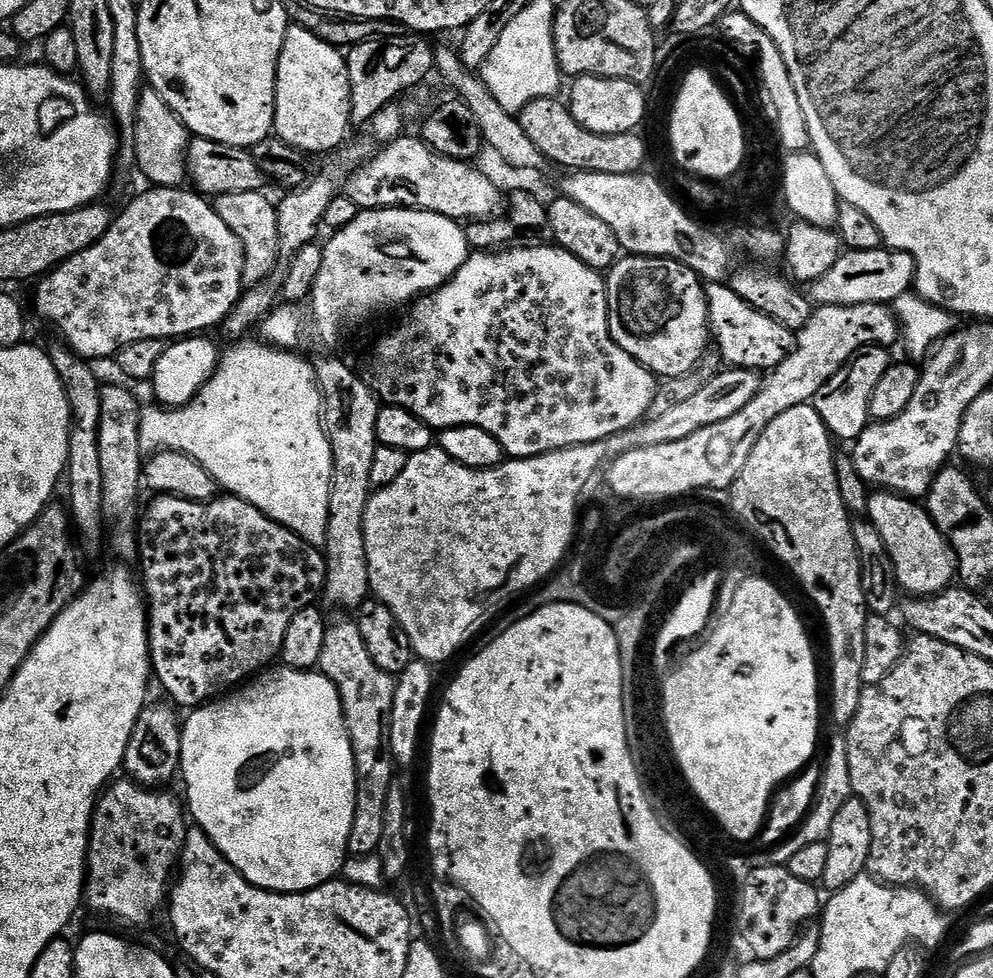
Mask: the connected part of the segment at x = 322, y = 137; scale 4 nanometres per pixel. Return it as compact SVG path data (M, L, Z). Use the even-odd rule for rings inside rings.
M289 23L276 67L274 135L300 152L332 152L347 138L351 124L352 95L345 53L302 25Z

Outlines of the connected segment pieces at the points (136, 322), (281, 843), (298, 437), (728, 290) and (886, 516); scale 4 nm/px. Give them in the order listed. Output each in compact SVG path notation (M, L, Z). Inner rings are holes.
M152 186L147 190L149 192L134 197L121 212L118 212L112 221L110 230L106 230L106 234L100 241L94 246L90 246L82 254L74 254L74 258L59 264L35 285L35 287L37 286L35 315L40 317L48 328L56 328L57 334L60 335L57 337L87 362L104 360L107 356L115 357L120 349L139 340L172 342L177 338L191 338L197 334L207 333L207 328L212 328L215 324L216 327L223 325L224 319L228 317L232 307L239 302L242 289L245 287L242 242L238 242L238 238L234 238L234 230L230 230L230 226L226 226L226 222L222 222L222 218L218 218L215 207L203 195L192 190L184 192L183 187L158 188Z
M285 666L275 668L261 671L259 675L249 679L243 686L237 687L231 694L221 695L187 713L180 733L182 754L180 755L179 775L182 780L184 776L184 784L188 787L186 808L191 819L212 839L220 853L251 884L265 888L267 892L309 892L311 888L317 888L327 884L329 880L337 879L341 875L346 857L349 855L348 839L354 822L354 802L356 801L354 750L350 746L342 702L334 682L330 682L330 678L326 678L319 670L304 671Z
M240 342L236 349L233 352L224 352L222 359L216 369L216 372L210 377L208 381L202 387L200 387L200 392L196 395L195 398L189 404L183 404L180 408L169 408L167 406L155 406L156 408L148 408L145 407L143 409L141 418L140 418L140 446L141 449L145 453L148 454L159 454L165 450L170 452L181 452L182 454L186 454L190 458L194 458L194 462L198 462L209 474L216 479L217 485L225 493L234 495L238 497L240 500L245 500L246 502L250 502L257 508L258 510L262 510L262 514L266 514L272 519L274 522L278 522L284 528L289 528L291 532L294 534L298 534L300 537L305 540L308 544L315 544L317 546L324 544L324 539L326 538L326 526L328 525L328 515L330 514L330 490L332 489L332 447L330 446L330 442L328 441L328 430L324 427L324 418L322 415L322 397L320 394L320 385L316 383L316 369L313 367L311 363L307 364L306 361L303 360L302 357L296 356L295 351L285 350L282 348L275 347L267 342L259 342L260 344L244 344L248 342Z
M709 283L706 291L710 336L715 347L724 355L725 365L733 369L771 370L777 368L792 352L796 338L789 328L782 326L782 322L747 304L727 283Z
M876 490L868 497L866 516L872 521L878 534L882 534L882 542L886 542L886 550L894 562L896 583L903 591L905 588L908 594L916 598L936 596L957 579L958 565L956 554L952 551L952 545L948 543L947 536L938 530L938 526L930 518L928 509L923 503L917 502L913 497L902 496L899 492Z

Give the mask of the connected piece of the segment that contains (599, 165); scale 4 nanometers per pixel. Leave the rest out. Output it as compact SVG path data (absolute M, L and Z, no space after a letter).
M547 96L530 102L518 114L522 130L542 150L542 154L553 165L561 164L572 172L597 172L598 174L637 174L648 160L648 144L639 131L626 134L594 134L586 130L574 118L571 107L560 98Z

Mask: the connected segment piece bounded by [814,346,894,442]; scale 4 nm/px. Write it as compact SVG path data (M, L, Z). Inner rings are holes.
M869 346L860 348L846 363L818 390L814 401L814 407L822 418L822 422L828 427L829 432L837 441L848 440L854 442L868 429L870 423L870 398L874 398L874 389L882 379L882 374L894 363L889 349L884 346Z

